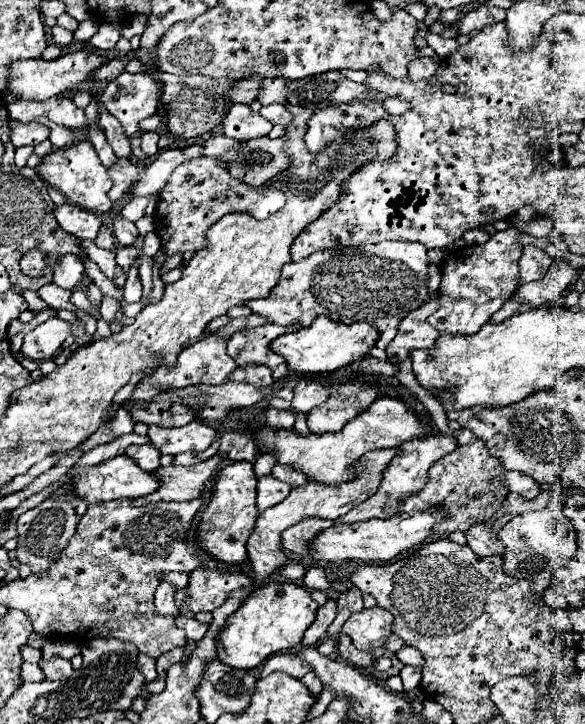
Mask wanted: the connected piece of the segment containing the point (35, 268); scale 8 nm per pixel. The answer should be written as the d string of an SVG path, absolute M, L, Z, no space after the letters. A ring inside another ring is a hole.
M29 251L23 259L21 259L21 269L25 275L31 277L39 277L43 273L43 267L47 265L47 259L41 251Z

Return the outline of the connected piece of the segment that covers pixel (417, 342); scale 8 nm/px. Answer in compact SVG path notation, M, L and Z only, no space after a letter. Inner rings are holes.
M435 295L431 301L423 303L419 309L411 311L399 325L397 337L387 347L387 357L391 363L399 363L409 357L413 349L431 349L439 337L437 329L433 329L425 319L437 311L439 295Z

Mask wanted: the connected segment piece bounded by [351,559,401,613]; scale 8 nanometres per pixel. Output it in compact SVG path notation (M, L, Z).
M401 559L385 565L359 565L351 573L351 581L361 593L371 593L377 605L393 613L393 573L401 569Z

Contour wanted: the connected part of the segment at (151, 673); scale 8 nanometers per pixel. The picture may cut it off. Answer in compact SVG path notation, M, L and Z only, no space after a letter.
M139 655L139 669L143 671L143 675L145 675L147 681L153 681L153 677L157 677L157 671L155 671L155 659L151 659L151 657Z

